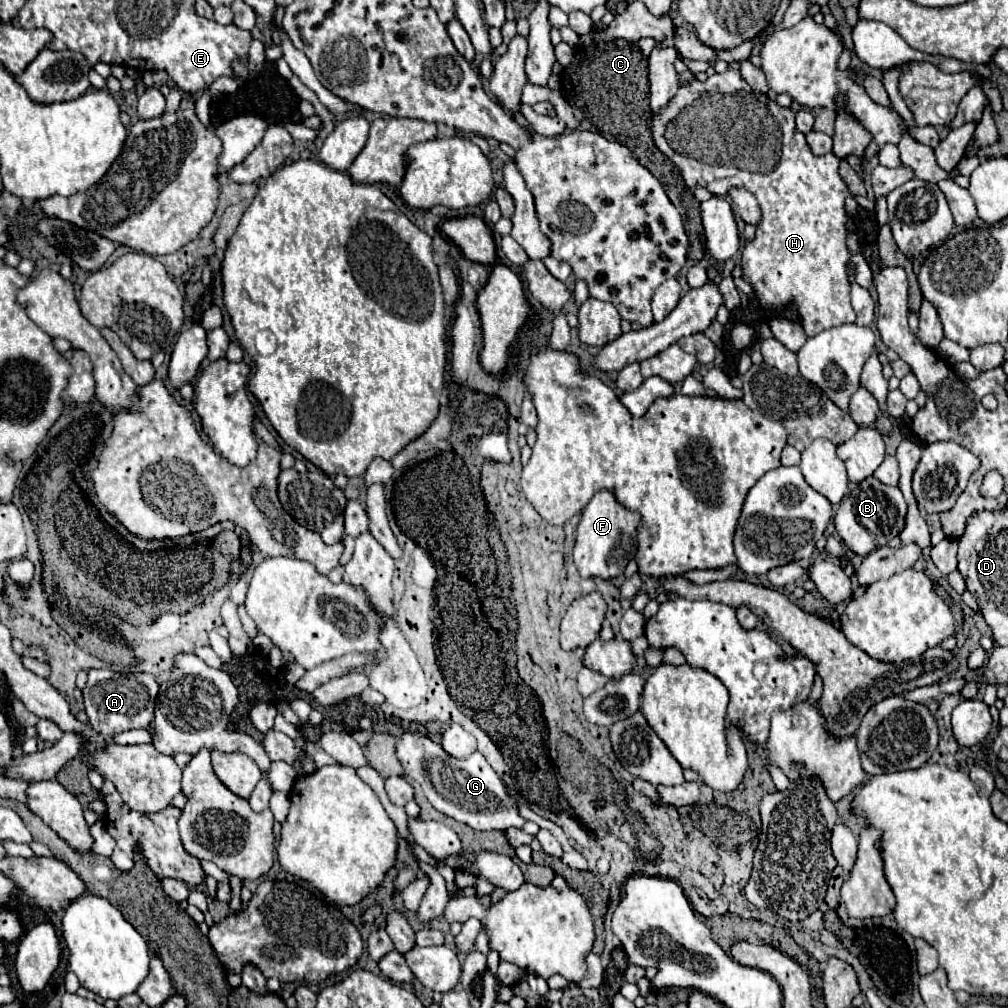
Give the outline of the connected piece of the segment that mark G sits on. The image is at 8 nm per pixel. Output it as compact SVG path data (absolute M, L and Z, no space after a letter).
M403 732L395 736L395 744L405 776L423 788L423 794L439 812L475 830L507 830L509 826L521 828L525 824L517 808L511 806L503 782L479 752L471 754L467 760L457 760L449 756L441 744L419 732Z

